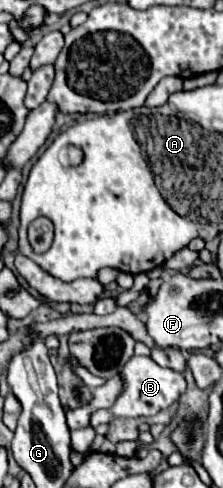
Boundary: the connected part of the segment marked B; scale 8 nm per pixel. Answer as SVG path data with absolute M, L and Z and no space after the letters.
M132 357L120 371L124 391L120 393L118 401L104 413L96 413L92 417L92 427L98 427L100 423L108 423L116 417L152 417L158 411L170 407L172 403L178 401L178 397L186 391L186 381L182 373L176 373L172 369L160 367L156 361L150 357Z

